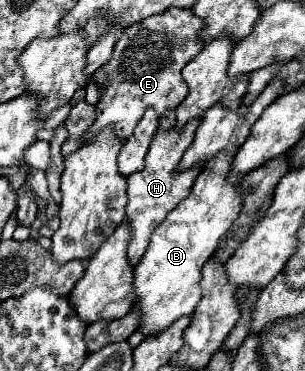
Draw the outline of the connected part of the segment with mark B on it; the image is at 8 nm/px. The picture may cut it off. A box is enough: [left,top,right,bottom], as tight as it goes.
[133,152,241,338]

